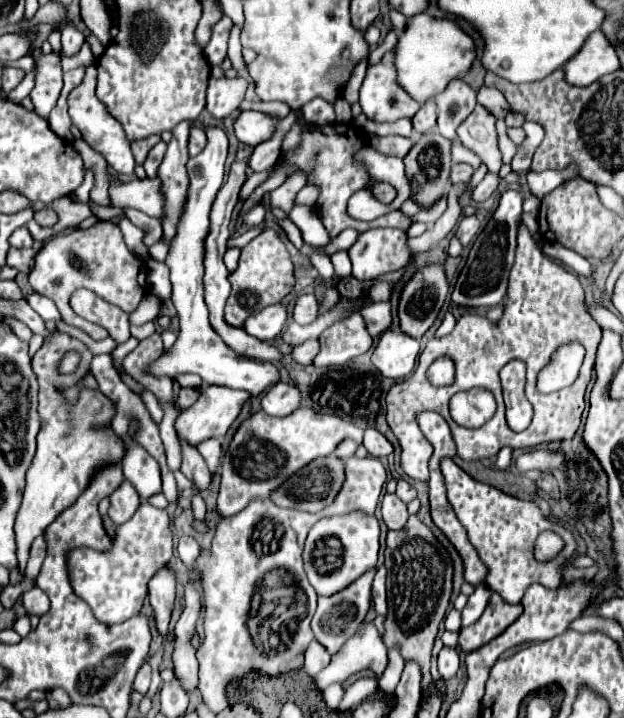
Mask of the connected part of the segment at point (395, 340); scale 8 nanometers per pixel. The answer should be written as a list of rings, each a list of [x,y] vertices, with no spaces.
[[[387,329],[381,335],[371,359],[381,375],[401,381],[415,369],[419,351],[420,345],[417,339],[405,335],[403,331]]]

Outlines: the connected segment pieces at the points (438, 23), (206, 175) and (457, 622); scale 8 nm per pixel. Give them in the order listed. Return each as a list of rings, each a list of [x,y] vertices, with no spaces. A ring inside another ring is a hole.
[[[425,13],[413,15],[395,45],[397,83],[417,101],[425,103],[447,87],[455,77],[463,77],[475,59],[473,39],[451,19],[435,19]]]
[[[207,127],[207,147],[197,155],[191,157],[187,163],[189,171],[189,197],[185,203],[185,211],[181,217],[181,223],[177,227],[177,235],[171,243],[171,251],[167,255],[167,265],[171,269],[171,283],[173,283],[173,305],[177,313],[185,315],[181,321],[181,331],[177,335],[177,343],[167,349],[155,363],[151,363],[153,375],[171,375],[177,373],[197,373],[203,377],[203,385],[221,385],[221,387],[233,387],[247,391],[251,395],[261,395],[265,389],[269,389],[273,383],[279,381],[279,371],[269,361],[259,359],[243,359],[241,355],[235,355],[231,347],[215,335],[215,329],[209,323],[207,305],[203,299],[203,239],[207,235],[209,227],[209,213],[211,205],[215,201],[215,195],[219,187],[223,185],[223,165],[227,157],[227,135],[219,127]]]
[[[451,609],[449,615],[444,619],[444,625],[447,631],[459,631],[461,629],[461,613],[457,609]]]

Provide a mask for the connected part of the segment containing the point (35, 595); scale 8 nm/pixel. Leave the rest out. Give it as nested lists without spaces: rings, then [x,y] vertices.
[[[39,587],[31,589],[29,593],[25,593],[21,601],[23,601],[23,607],[25,607],[27,615],[41,617],[49,609],[49,599],[47,599],[47,595]]]

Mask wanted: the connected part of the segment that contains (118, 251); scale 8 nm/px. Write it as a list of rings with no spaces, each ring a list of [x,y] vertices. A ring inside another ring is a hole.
[[[97,221],[89,229],[69,231],[45,241],[43,249],[35,257],[33,271],[29,273],[29,283],[35,293],[49,297],[57,305],[61,317],[69,325],[75,325],[95,341],[101,341],[107,337],[107,331],[99,331],[95,323],[89,323],[83,317],[75,315],[69,305],[69,297],[73,295],[73,291],[85,287],[103,297],[107,303],[113,303],[119,309],[131,313],[147,295],[147,267],[135,253],[127,251],[123,233],[115,223]]]

